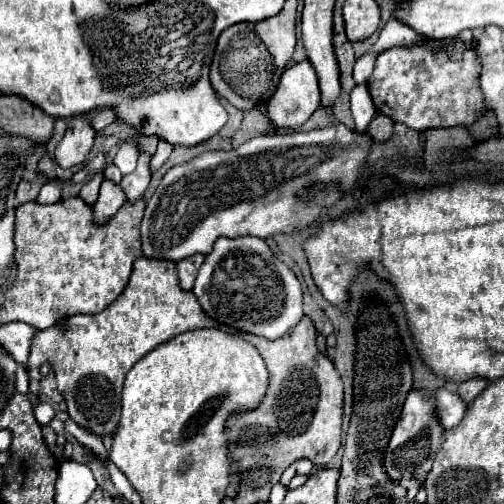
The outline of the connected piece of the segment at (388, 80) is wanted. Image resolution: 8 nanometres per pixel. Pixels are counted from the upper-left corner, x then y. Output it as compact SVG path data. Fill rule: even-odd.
M453 37L449 41L439 41L439 47L391 47L385 49L377 61L373 75L369 77L369 93L373 97L373 103L379 113L391 117L397 123L405 123L407 127L415 131L435 129L435 127L467 127L473 125L479 117L485 115L485 95L479 87L479 75L481 75L481 59L475 49L471 49L473 43L465 43L459 37Z

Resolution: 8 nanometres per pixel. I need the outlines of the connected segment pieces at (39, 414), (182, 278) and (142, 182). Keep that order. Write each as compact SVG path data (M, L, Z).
M39 401L35 407L33 407L33 415L37 419L39 425L49 425L49 421L55 417L55 409L51 403L43 403Z
M193 255L193 257L187 257L183 261L177 263L177 271L179 271L179 285L183 291L191 291L193 289L193 283L195 283L195 277L197 277L197 271L199 271L199 265L203 263L203 255Z
M141 153L141 155L139 155L137 169L135 169L133 173L129 173L129 175L123 177L121 187L123 187L125 195L127 195L127 197L133 197L133 203L137 203L137 201L143 197L143 193L145 193L149 181L151 181L151 173L149 173L149 155Z

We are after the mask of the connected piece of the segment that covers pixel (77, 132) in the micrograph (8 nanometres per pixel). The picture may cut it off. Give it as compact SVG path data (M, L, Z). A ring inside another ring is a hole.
M87 115L73 117L71 125L55 149L55 161L61 169L73 169L87 161L87 155L93 147L95 131L87 123Z

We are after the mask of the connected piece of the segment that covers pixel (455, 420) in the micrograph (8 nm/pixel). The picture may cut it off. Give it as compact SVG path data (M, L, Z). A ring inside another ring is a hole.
M445 387L437 389L433 393L435 405L437 405L437 417L443 425L443 429L451 429L455 425L459 425L459 421L463 419L467 405L461 401L461 397L457 397L457 393L447 391Z

